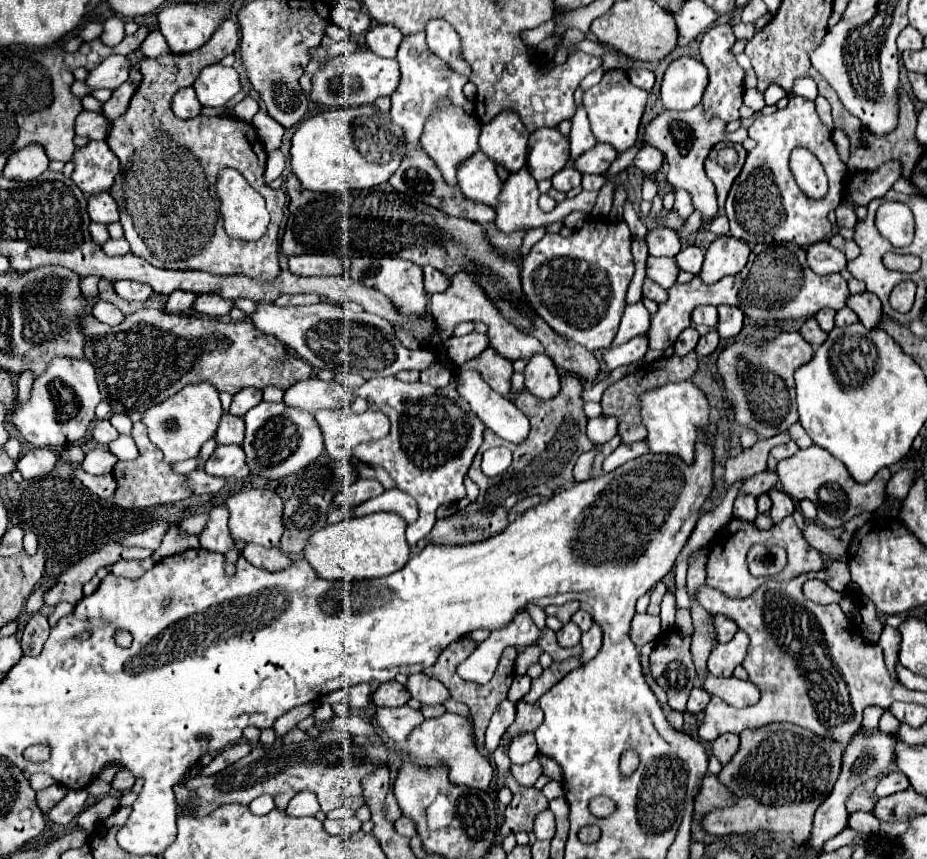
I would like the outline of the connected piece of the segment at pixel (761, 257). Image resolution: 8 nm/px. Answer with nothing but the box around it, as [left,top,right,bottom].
[647,242,849,352]

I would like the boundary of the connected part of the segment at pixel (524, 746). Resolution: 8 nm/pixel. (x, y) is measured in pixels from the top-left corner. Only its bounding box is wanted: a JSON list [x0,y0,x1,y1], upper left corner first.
[507,732,537,764]

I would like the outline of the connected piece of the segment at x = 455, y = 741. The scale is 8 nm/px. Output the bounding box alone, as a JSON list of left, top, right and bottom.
[407,712,493,790]

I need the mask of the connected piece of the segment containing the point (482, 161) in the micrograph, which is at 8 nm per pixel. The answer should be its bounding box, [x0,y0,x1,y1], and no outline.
[459,150,503,208]

